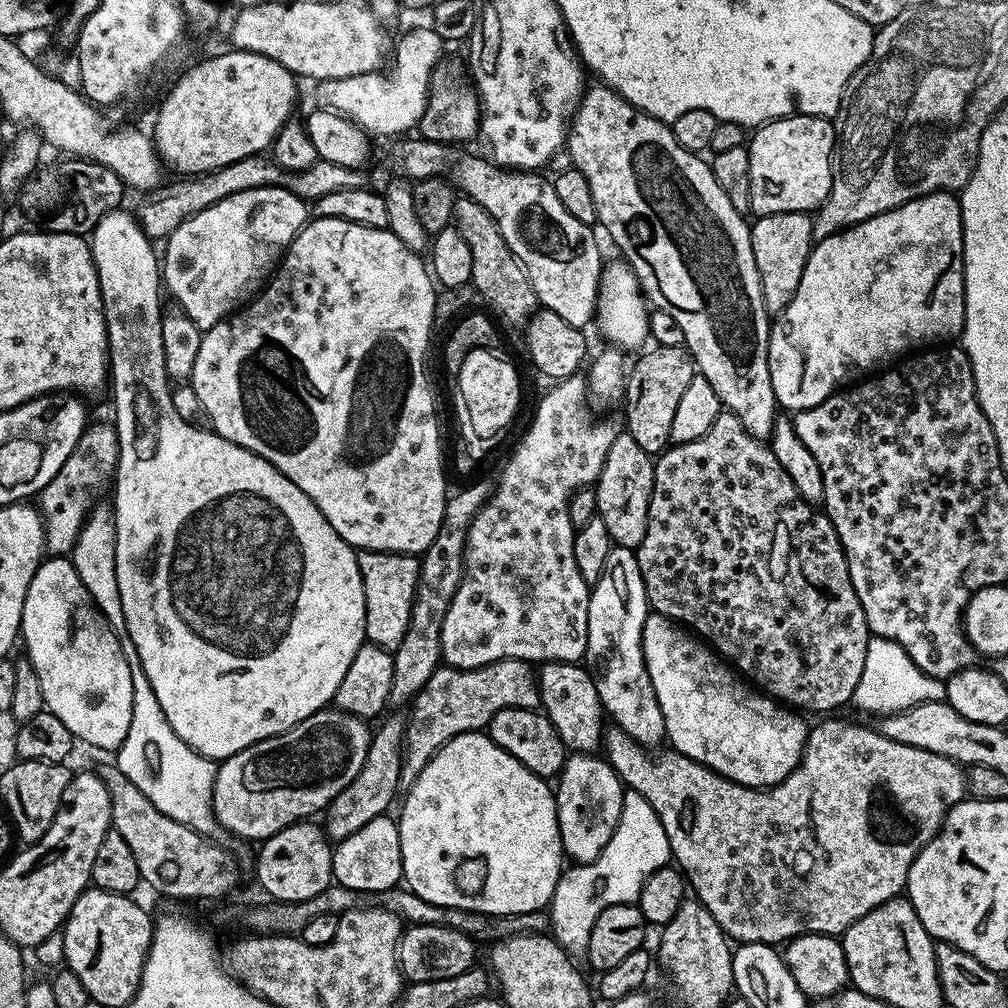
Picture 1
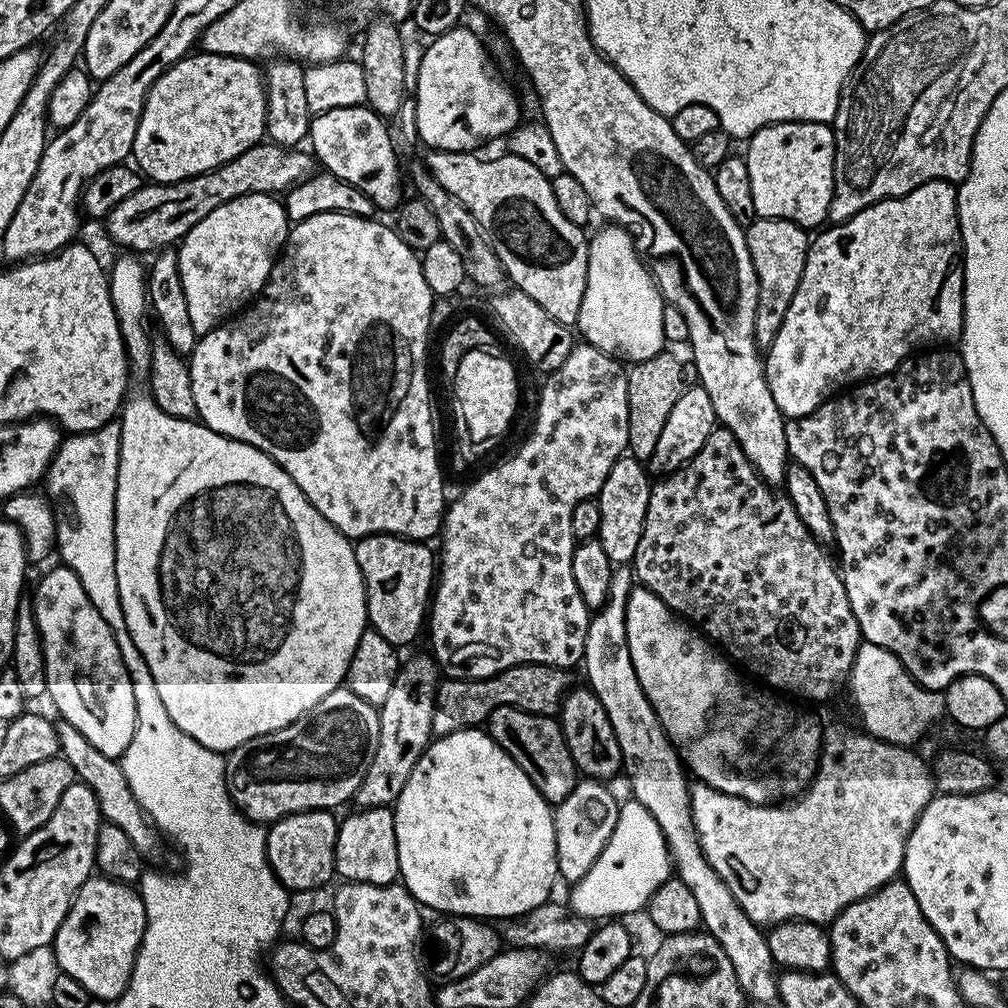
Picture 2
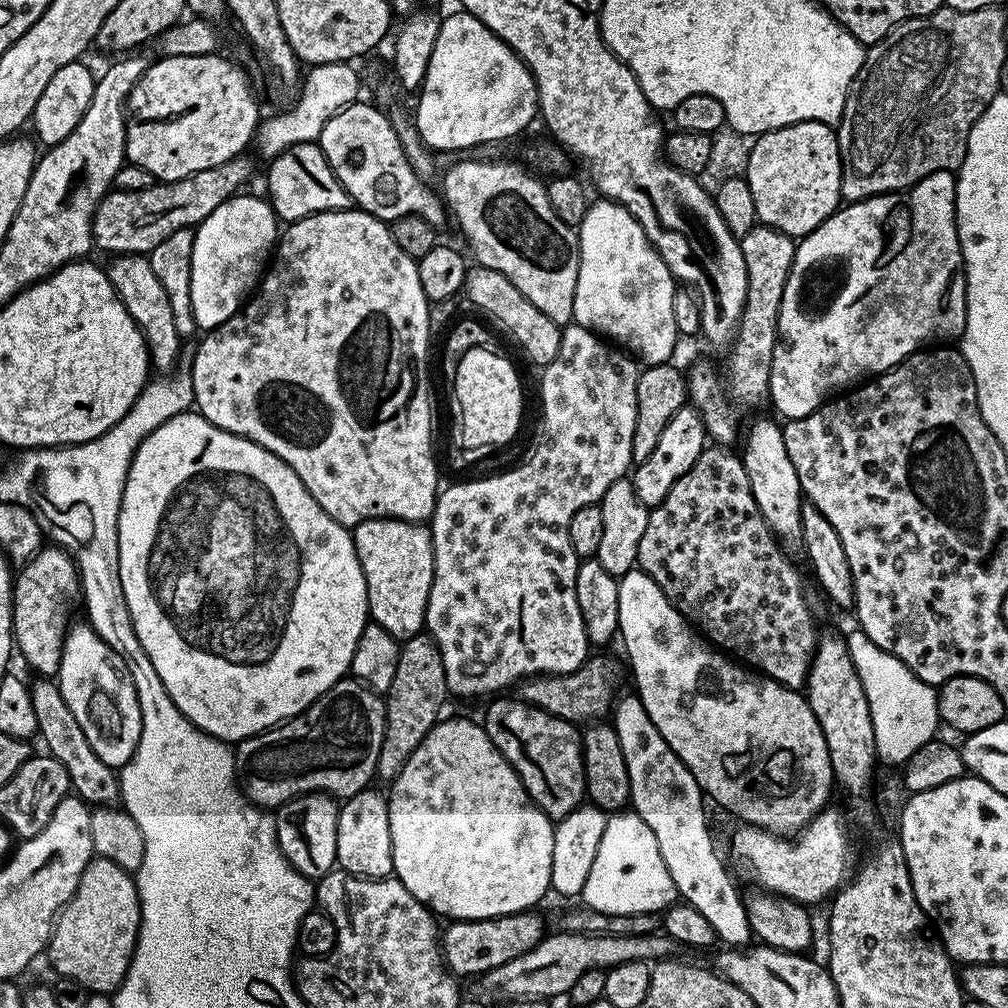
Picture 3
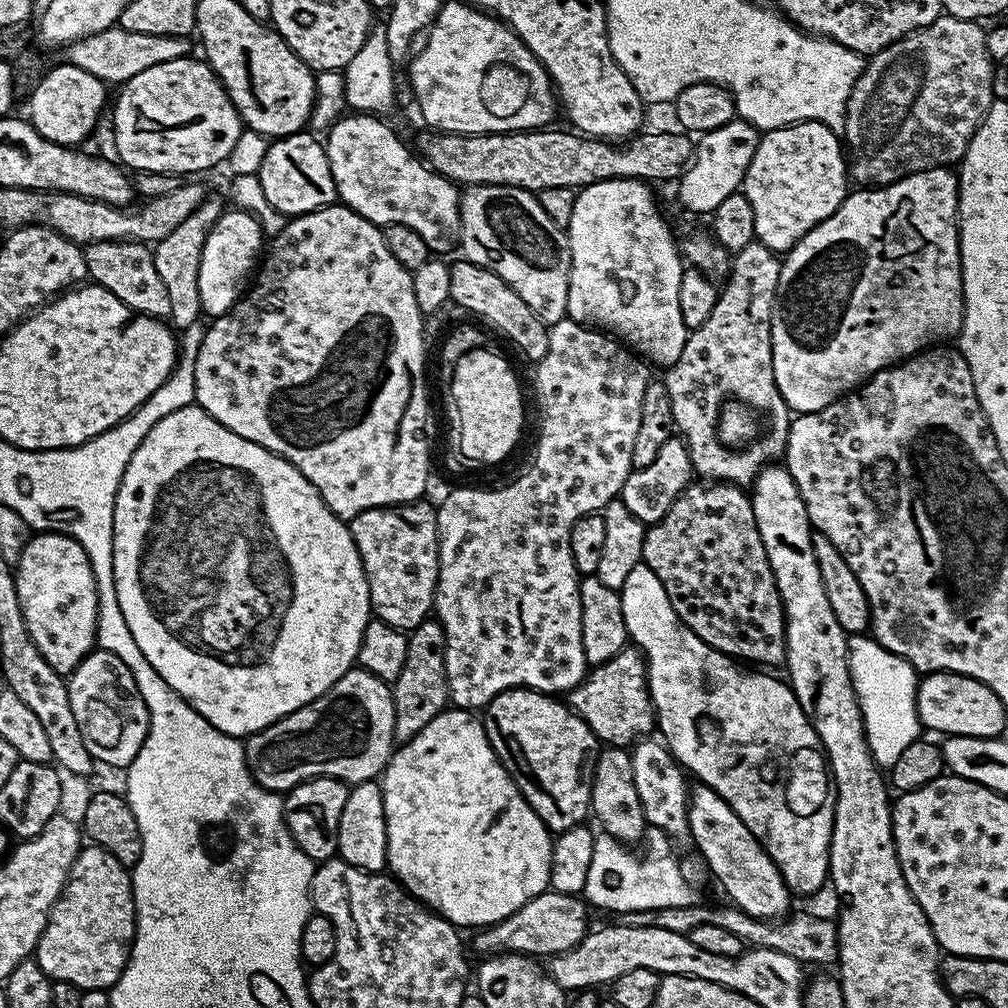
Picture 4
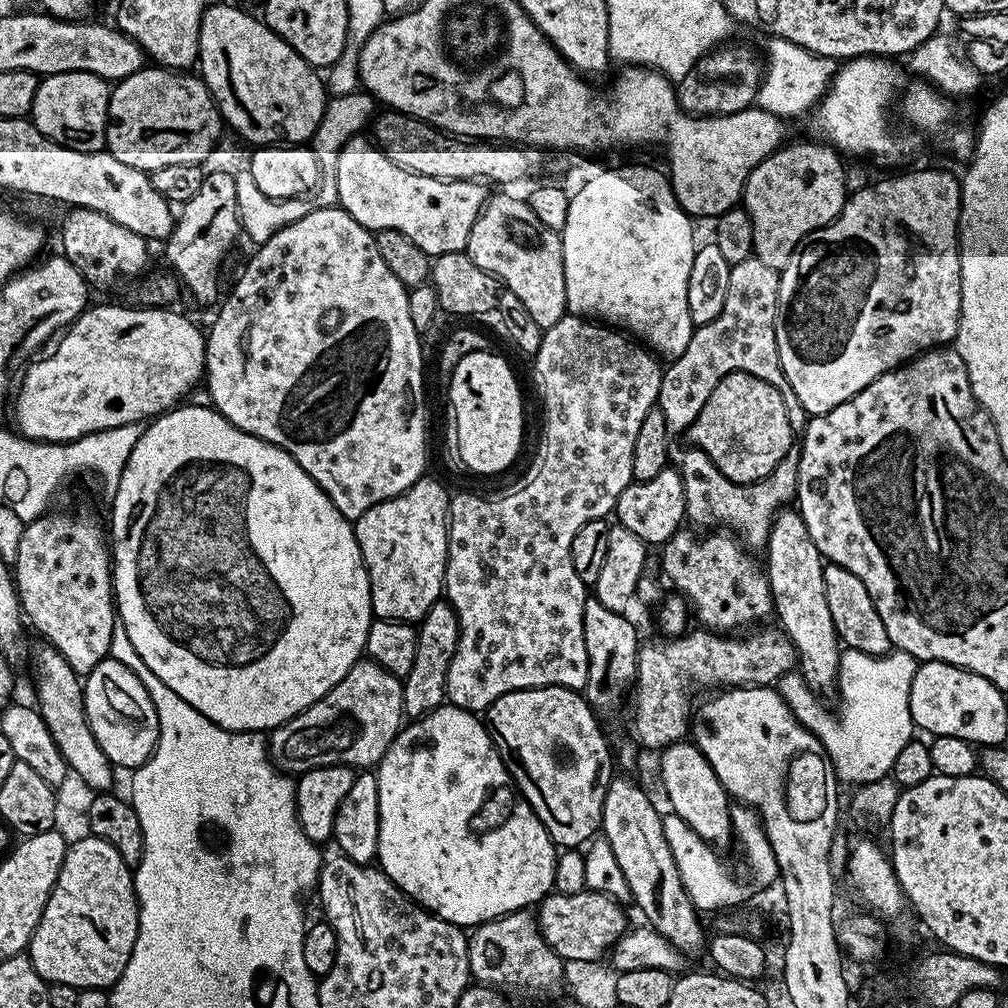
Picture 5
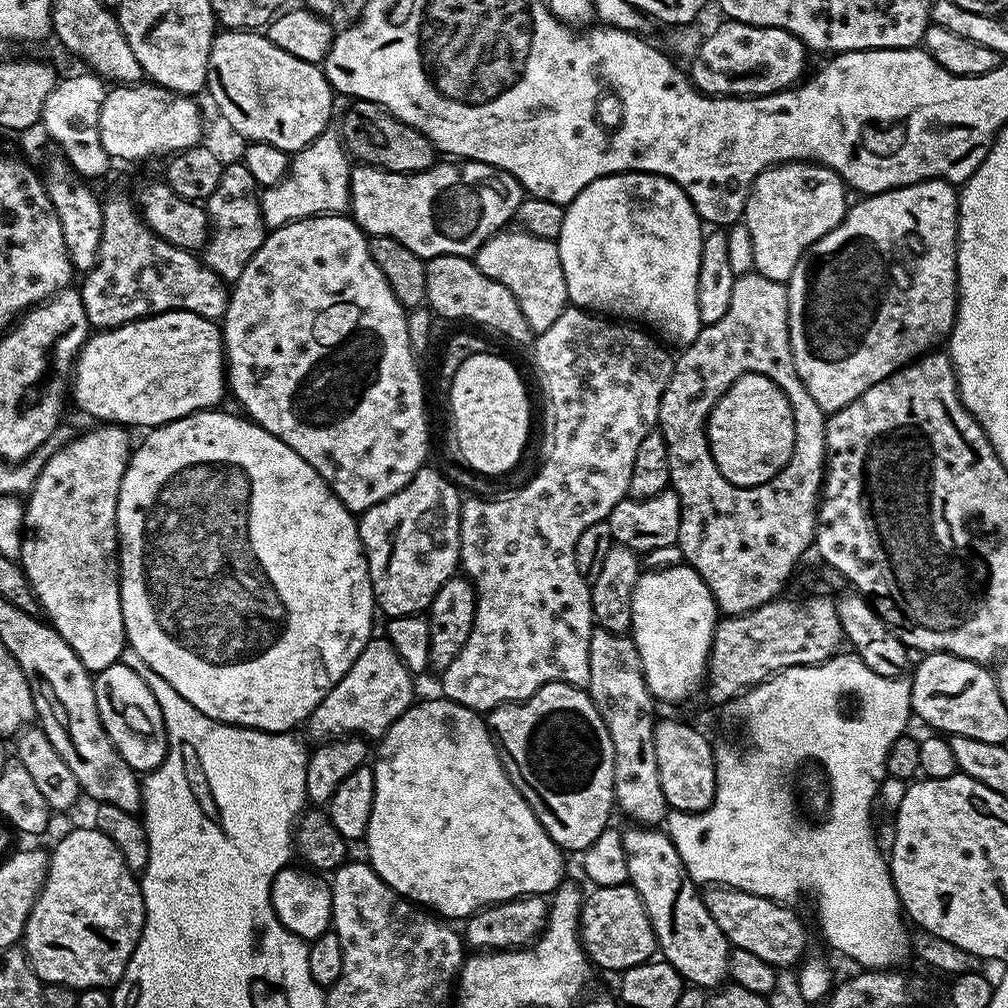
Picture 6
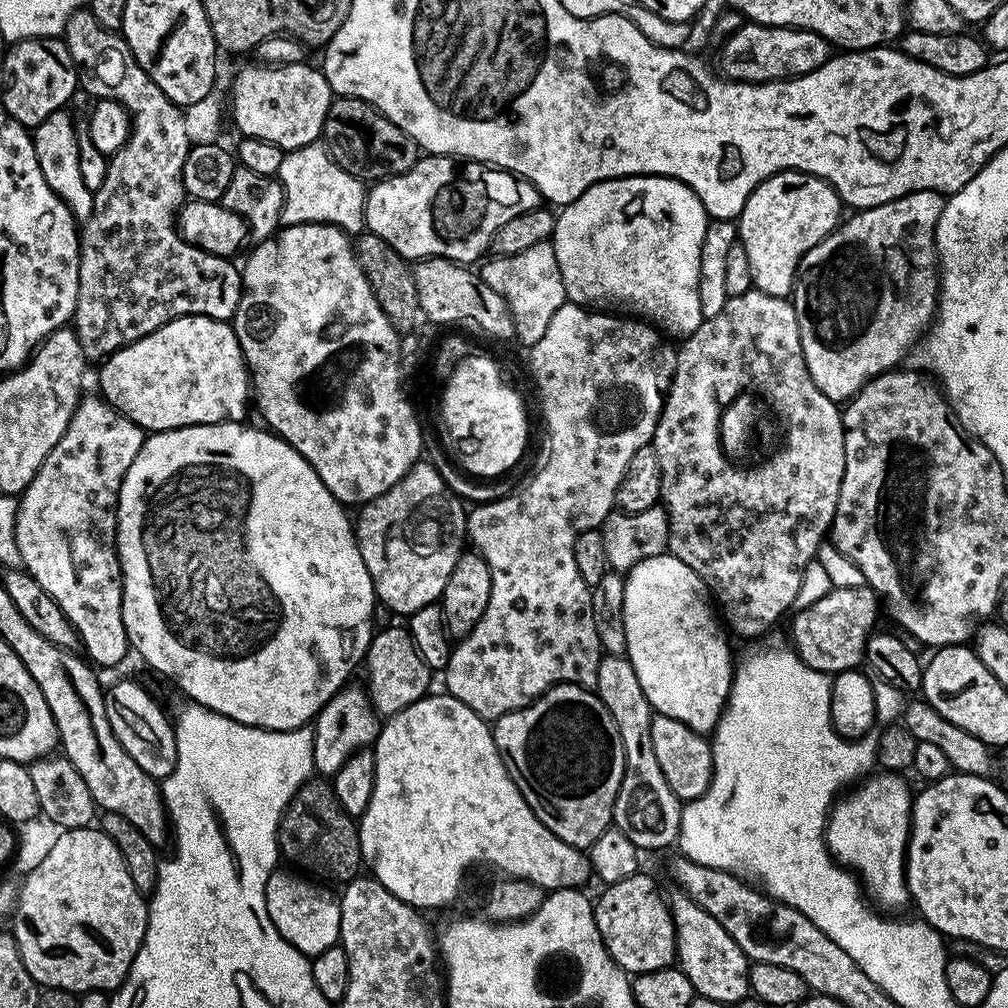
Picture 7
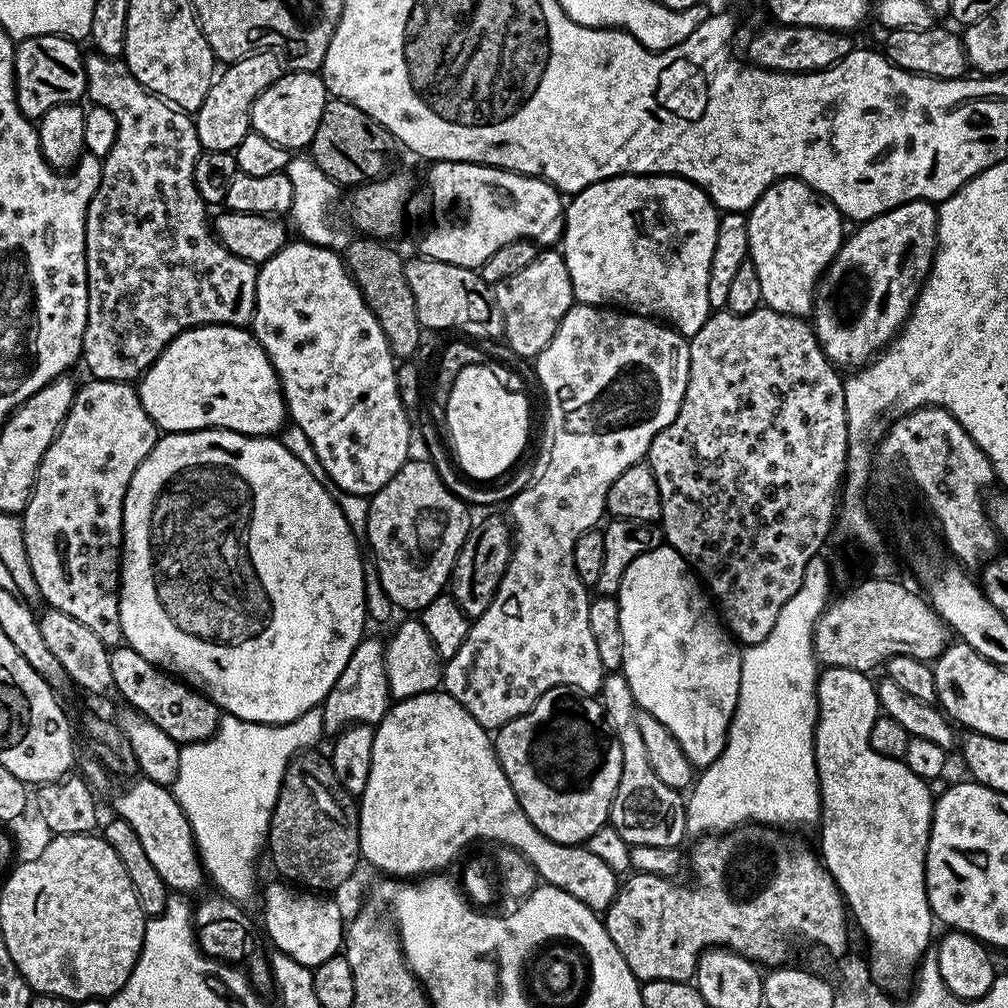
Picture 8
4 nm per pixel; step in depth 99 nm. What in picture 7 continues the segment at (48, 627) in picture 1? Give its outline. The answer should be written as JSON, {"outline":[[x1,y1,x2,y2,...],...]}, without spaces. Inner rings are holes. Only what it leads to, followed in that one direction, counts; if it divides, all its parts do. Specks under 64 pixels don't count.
{"outline":[[120,680,112,689,110,687,107,689,104,705,106,706,106,718,118,738,118,742,122,742,126,754,130,754,130,758,134,758,134,762,138,762,138,766,142,766,142,770,146,774,150,774,153,780,163,782,174,770,176,734,170,720,164,717,163,710,156,705,155,698,150,696,140,685,135,684,134,681]]}

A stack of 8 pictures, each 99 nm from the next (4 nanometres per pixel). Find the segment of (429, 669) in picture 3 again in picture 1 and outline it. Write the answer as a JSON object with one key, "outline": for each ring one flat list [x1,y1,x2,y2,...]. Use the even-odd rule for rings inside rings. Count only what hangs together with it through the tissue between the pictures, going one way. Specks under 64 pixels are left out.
{"outline":[[392,714,380,729,375,729,370,750,366,754,366,762,362,770,358,770,358,778,354,778,354,782,350,782,350,786,346,786,346,790,342,790,338,798,330,801,322,813,322,827,329,841,339,842,350,838,350,834,362,830,366,822,374,822,374,818,385,815,389,811,388,807,392,803,393,805,397,803,398,793,401,791,400,775,404,761,405,727,405,717]]}

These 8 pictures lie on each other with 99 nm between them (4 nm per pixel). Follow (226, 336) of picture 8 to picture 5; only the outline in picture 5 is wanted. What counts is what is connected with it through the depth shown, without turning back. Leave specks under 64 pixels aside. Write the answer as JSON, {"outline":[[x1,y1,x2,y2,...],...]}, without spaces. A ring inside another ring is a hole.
{"outline":[[100,304,89,307,80,315,73,324,69,324,64,336,56,344,56,349,45,360,36,360,24,372,24,381,20,389,14,392,14,408,16,404,16,424,19,435,26,440,42,440,45,444,64,444,68,440,77,440,83,436,89,436,91,432,101,432,114,426,123,424,139,424,151,421,153,418,177,407,180,400,196,383,205,379,204,359,206,358,205,333,192,320,187,320,180,312,172,312,168,306,143,306,144,308,123,308,120,304]]}

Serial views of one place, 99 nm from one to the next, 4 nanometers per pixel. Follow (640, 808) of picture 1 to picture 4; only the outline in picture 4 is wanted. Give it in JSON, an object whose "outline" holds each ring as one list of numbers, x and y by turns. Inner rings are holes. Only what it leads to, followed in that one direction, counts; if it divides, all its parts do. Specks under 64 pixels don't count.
{"outline":[[649,827,646,832,648,853,644,860,607,834,596,836,594,858,590,862,590,874,586,874,583,895,589,905,597,904,608,912,623,914,662,907,690,907,694,904,692,884,684,877,678,861,672,857,673,845,660,828]]}

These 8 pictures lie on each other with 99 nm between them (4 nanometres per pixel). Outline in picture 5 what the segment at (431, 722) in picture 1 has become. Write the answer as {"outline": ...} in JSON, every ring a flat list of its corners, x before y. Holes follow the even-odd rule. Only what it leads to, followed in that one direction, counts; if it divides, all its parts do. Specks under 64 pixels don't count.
{"outline":[[779,627,763,628,747,634,689,631,673,639,676,640,673,644,641,643,636,658,634,681,636,721,632,728,636,731,635,743,641,749,663,750,676,741,685,739,690,728,688,680,713,684,713,689,716,690,727,690,745,686,772,686,781,676,789,675,794,668,792,643]]}

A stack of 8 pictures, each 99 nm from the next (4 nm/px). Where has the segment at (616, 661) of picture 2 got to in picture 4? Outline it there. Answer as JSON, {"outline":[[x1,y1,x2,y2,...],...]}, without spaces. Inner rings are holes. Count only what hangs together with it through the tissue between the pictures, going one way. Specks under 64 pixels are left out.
{"outline":[[644,738,631,749,634,770,634,790,638,790,638,802,642,802,645,821,651,827,660,828,673,841,689,839,688,798,690,784,684,781,685,769,676,763,675,756,659,739]]}

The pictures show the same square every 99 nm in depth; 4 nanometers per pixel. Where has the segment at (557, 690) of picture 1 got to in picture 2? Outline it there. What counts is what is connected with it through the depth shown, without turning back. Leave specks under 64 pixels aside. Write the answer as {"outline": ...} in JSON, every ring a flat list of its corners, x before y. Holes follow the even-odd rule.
{"outline":[[587,686,573,687,564,698,558,713,560,729,564,732,566,746,576,763,576,771,581,777,601,782,612,782,621,775,624,767,622,750,618,746,618,738,614,734,614,726,610,726,610,718,602,706,598,696]]}

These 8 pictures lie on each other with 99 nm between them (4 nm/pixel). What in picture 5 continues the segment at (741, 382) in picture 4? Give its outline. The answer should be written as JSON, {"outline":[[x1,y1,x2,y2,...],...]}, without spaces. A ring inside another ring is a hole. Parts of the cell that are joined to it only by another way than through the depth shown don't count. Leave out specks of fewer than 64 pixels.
{"outline":[[755,254,746,258,746,262,732,265,722,314,718,314,714,322,699,325,692,333,690,346,686,346,684,353,669,363,672,364,669,368,667,365,663,369,658,406,662,410,662,418,666,418,669,437,676,438,679,432,680,435,687,433,719,380,734,371,752,374,774,386,788,410,788,424,794,424,794,428,803,433,806,413,794,390,790,390,790,382,786,382,786,374,778,358,776,303,779,281,779,271,766,266,766,262,759,260],[794,442,794,446,790,446,790,454,786,458,782,458,778,472,774,470,770,478,766,478,764,486,756,486,754,490,750,488,742,488,736,484,736,480,726,478,725,474,719,472,714,466,714,462,707,457,701,448,689,446,687,443,673,443,670,448,670,460,677,472,682,478,682,486,684,487,684,515,689,521,693,520,696,524,701,524,704,530,724,529,735,534,749,549,763,549,768,543,768,535,772,529,772,523,777,512,781,511,785,506,793,503,796,495,796,483,798,482,798,462,800,461,800,442]]}

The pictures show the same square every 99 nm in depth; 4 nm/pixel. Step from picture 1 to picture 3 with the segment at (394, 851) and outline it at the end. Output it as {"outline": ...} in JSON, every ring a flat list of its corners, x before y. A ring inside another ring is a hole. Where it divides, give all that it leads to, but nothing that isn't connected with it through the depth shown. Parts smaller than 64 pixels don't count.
{"outline":[[369,786,363,792,347,797,340,804,338,818,338,842,336,843,336,863,343,871,352,876,365,876,368,880,382,880,393,875,392,843,390,842,390,814,385,793,375,792,375,787]]}

